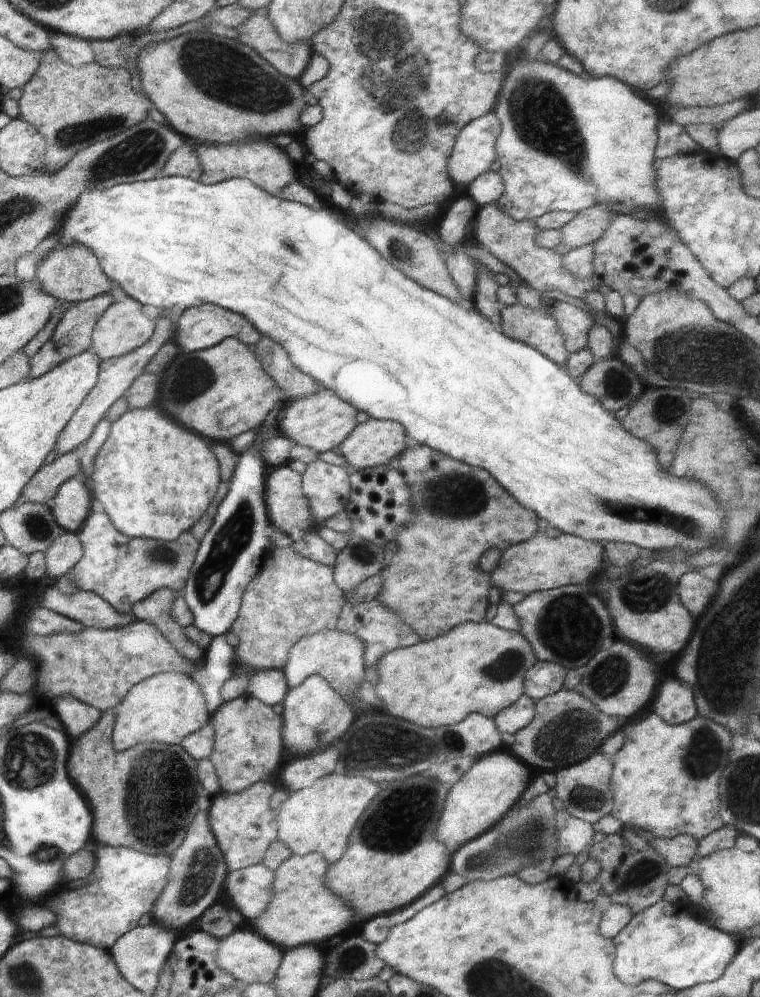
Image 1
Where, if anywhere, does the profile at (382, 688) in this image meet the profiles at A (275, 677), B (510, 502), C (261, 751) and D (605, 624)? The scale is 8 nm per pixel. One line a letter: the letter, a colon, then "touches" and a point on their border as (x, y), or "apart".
A: apart
B: touches (452, 628)
C: apart
D: touches (529, 643)

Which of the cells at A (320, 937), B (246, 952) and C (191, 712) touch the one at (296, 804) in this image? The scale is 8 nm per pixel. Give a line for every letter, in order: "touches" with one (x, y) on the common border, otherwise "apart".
A: touches (313, 852)
B: apart
C: apart

